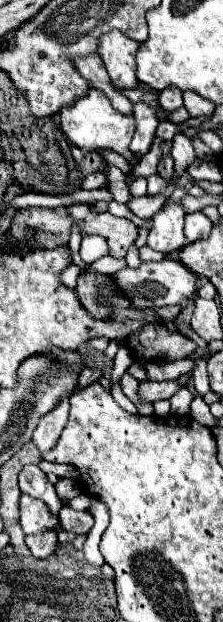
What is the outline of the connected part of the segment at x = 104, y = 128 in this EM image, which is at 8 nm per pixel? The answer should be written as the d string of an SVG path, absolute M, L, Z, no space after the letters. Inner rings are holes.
M91 89L87 97L81 97L79 101L75 101L75 105L63 109L63 113L59 113L61 117L61 129L67 137L67 141L75 147L79 147L81 151L115 151L119 155L123 155L127 161L133 161L133 153L129 151L129 143L135 131L135 119L121 115L119 111L111 109L109 99L99 93L97 89Z

